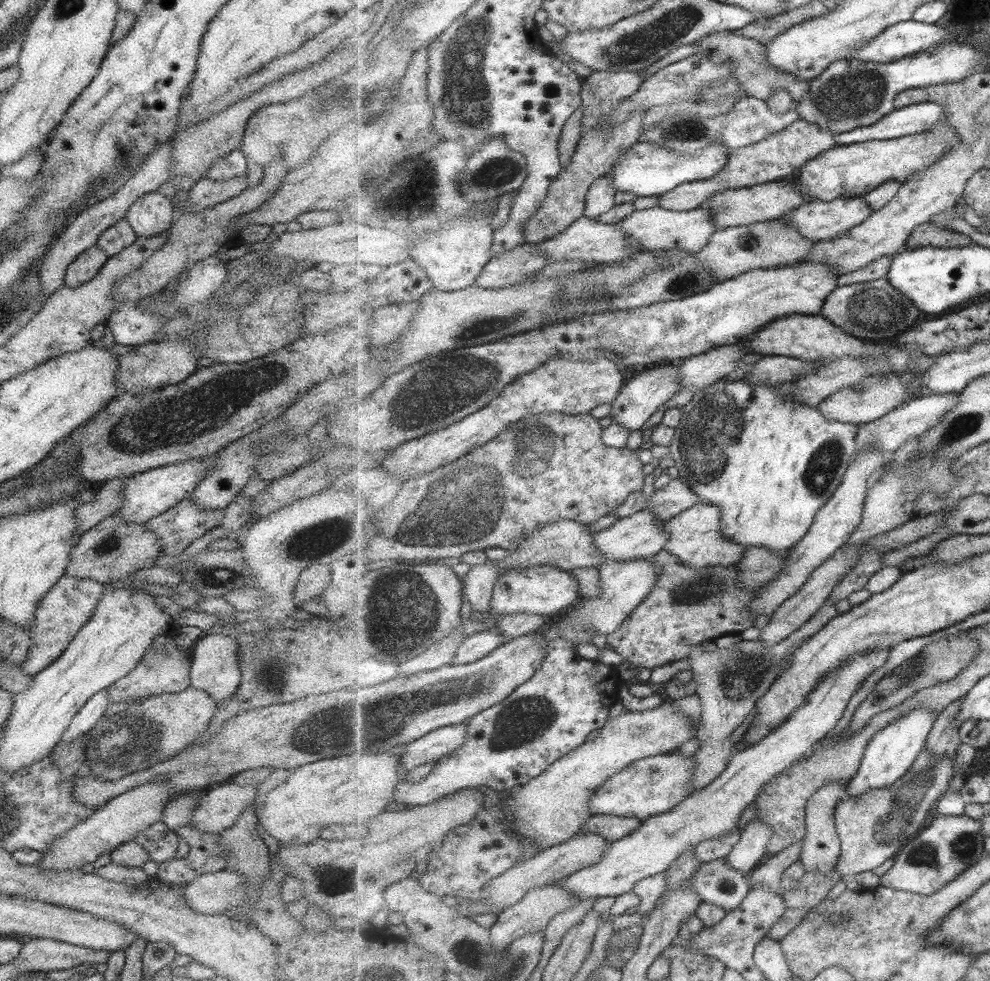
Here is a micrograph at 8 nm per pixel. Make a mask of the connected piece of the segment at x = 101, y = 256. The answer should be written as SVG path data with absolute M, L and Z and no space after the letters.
M96 245L84 250L65 271L65 284L74 288L92 280L100 272L102 265L106 264L108 258L106 251Z

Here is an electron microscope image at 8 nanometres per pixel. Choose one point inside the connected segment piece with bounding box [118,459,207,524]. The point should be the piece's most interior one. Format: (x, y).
(146, 495)

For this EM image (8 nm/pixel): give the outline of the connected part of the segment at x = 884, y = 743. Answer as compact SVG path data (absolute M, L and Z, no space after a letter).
M918 708L910 714L894 720L882 732L878 732L870 742L868 750L862 760L862 766L856 778L850 783L851 797L864 796L878 788L891 788L898 780L904 778L916 764L929 743L929 736L938 722L938 714L932 708Z

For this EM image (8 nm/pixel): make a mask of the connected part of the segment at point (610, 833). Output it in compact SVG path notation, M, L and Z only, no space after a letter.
M594 815L593 818L581 829L584 835L599 835L610 843L616 843L618 840L626 839L634 832L637 832L644 821L638 818L627 818L620 816Z

